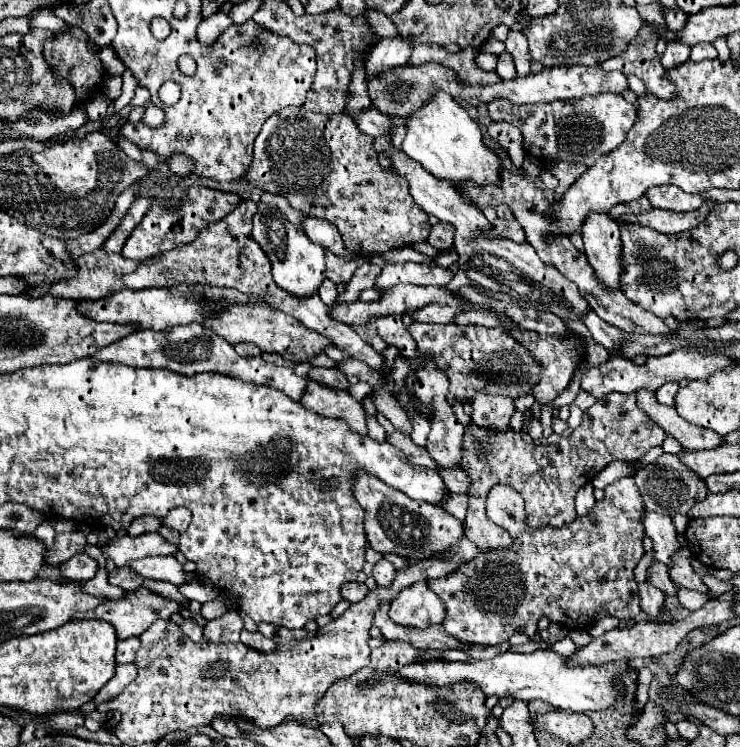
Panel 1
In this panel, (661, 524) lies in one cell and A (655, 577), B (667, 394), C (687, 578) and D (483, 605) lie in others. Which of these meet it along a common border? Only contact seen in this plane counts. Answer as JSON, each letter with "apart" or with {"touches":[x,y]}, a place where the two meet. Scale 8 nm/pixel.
{"A":{"touches":[663,561]},"B":"apart","C":{"touches":[673,554]},"D":{"touches":[642,524]}}

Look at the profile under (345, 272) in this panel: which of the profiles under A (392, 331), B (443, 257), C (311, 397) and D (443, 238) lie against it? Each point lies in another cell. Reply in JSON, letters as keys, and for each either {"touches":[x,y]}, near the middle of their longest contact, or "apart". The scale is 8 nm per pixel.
{"A":"apart","B":"apart","C":"apart","D":"apart"}

